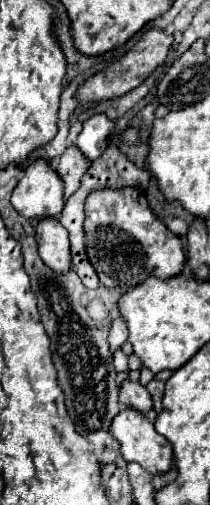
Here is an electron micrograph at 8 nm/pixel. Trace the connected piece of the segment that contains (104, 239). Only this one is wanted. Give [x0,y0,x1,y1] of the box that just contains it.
[86,187,184,291]

